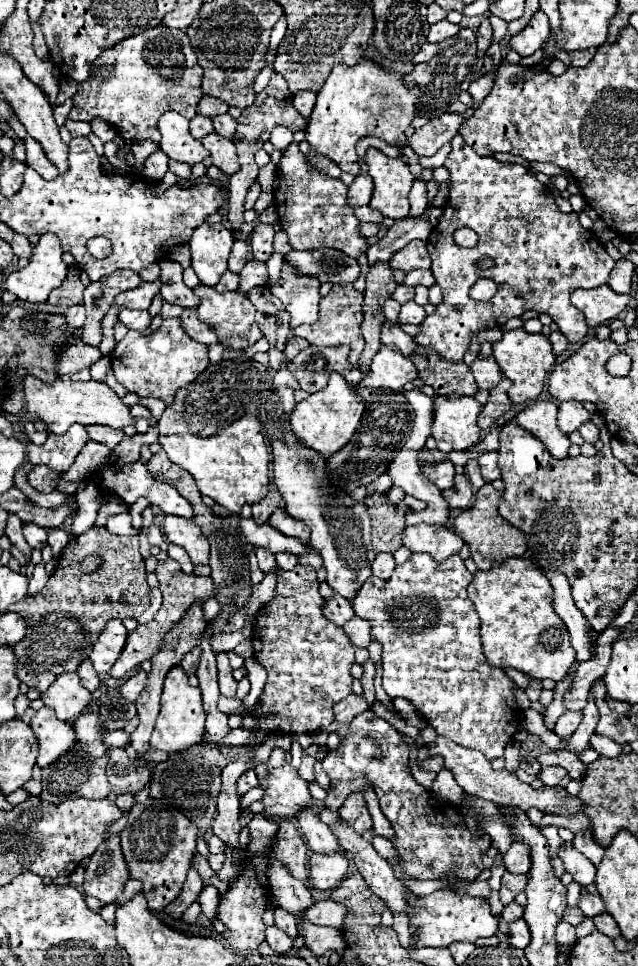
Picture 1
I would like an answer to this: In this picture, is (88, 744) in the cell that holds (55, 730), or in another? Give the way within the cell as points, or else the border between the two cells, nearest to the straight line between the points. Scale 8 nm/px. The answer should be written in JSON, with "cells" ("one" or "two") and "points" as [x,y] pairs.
{"cells":"two","points":[[42,768],[61,760],[61,757],[77,748],[78,737],[73,724]]}

